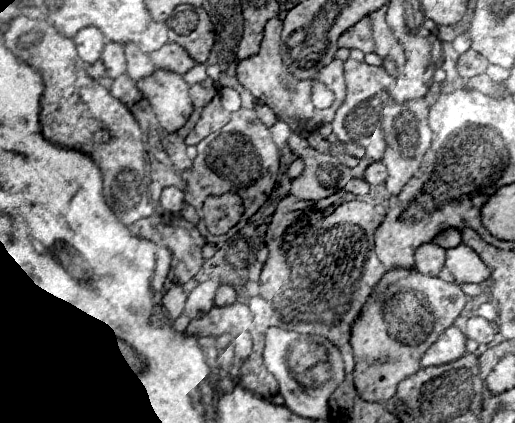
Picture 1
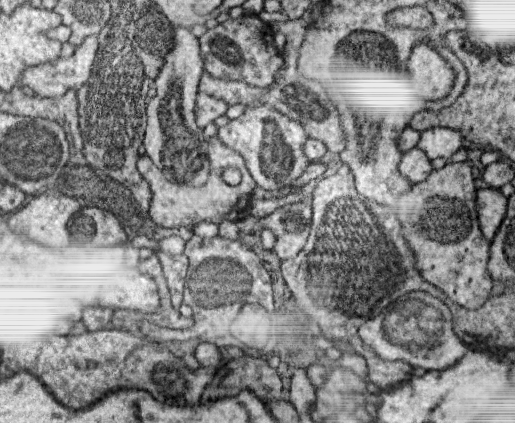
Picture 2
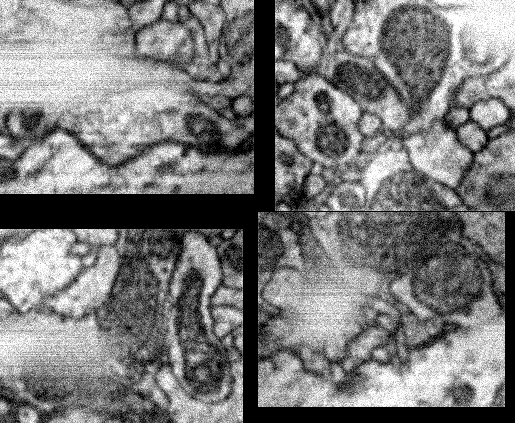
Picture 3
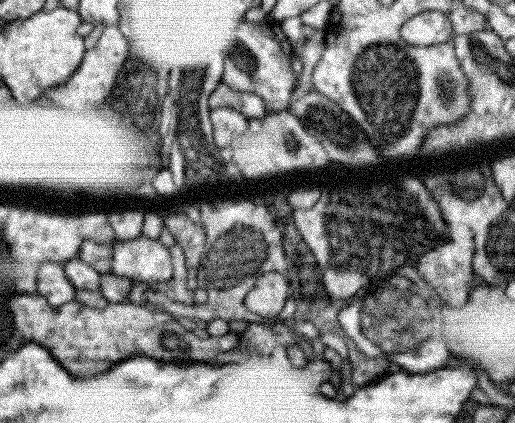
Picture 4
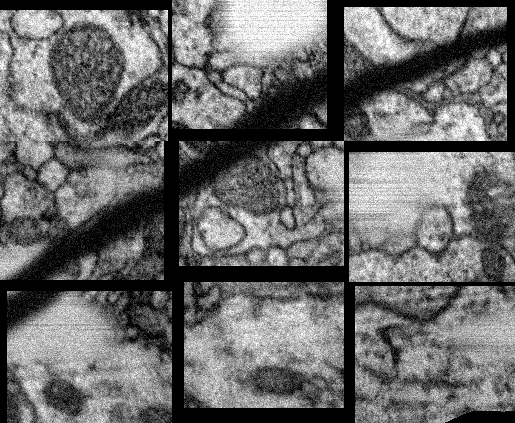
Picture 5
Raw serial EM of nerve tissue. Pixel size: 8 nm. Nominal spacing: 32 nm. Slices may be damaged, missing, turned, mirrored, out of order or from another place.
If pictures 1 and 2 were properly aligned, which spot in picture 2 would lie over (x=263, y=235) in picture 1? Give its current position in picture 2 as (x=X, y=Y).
(x=296, y=310)

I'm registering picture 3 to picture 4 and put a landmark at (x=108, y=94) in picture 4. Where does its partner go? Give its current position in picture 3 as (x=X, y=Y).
(x=107, y=301)

